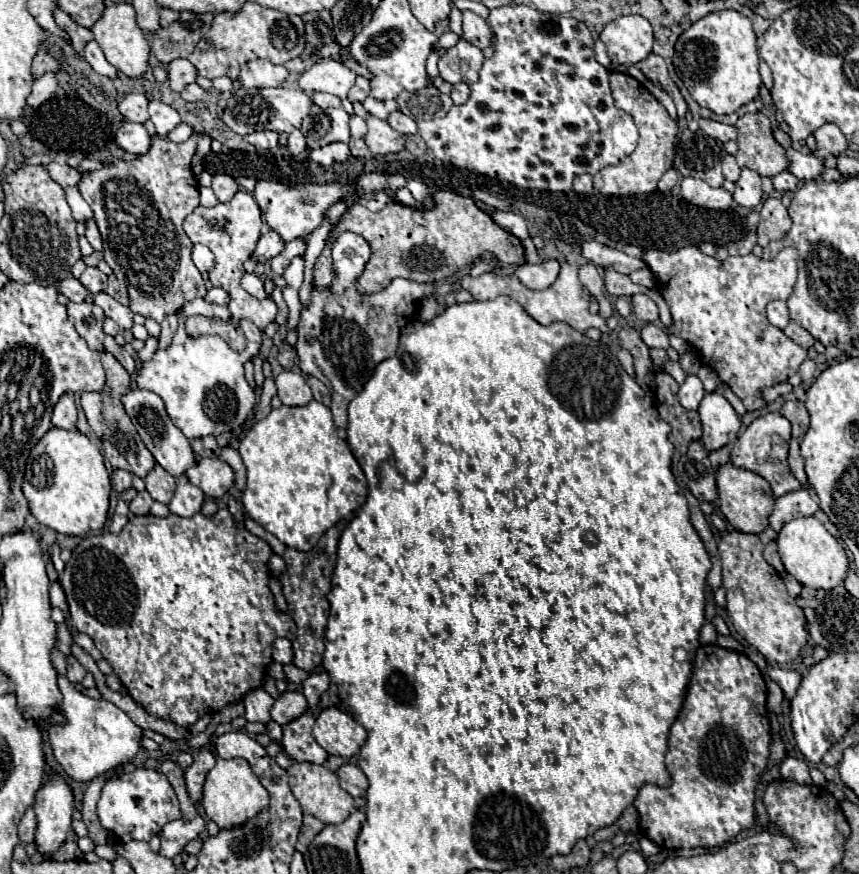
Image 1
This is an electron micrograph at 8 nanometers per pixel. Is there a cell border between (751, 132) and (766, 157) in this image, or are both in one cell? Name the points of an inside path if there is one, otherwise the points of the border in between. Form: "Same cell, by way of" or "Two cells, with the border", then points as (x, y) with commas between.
Same cell, by way of (760, 142)

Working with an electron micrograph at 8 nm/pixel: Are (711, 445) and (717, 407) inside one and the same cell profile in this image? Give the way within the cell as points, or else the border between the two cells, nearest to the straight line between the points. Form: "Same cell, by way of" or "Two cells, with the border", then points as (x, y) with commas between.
Same cell, by way of (716, 434), (723, 424)

